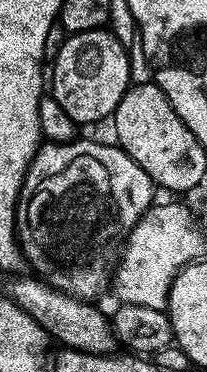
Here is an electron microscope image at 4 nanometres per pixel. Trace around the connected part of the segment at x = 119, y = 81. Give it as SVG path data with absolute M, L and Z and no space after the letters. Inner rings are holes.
M111 29L68 34L62 52L50 64L50 96L77 124L111 119L122 96L128 91L132 68L130 54Z

